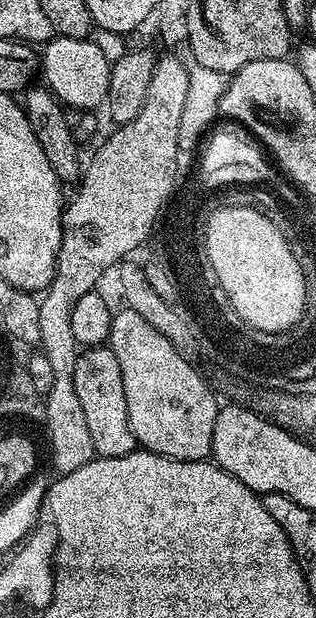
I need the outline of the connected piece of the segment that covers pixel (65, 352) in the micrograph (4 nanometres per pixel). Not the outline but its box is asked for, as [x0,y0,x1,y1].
[37,56,189,475]

